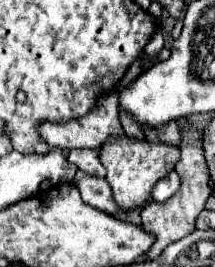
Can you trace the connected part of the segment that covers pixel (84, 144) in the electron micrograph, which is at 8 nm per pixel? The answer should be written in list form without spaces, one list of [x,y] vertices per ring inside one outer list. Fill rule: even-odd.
[[[113,92],[109,96],[103,96],[103,100],[99,100],[95,108],[77,122],[43,124],[39,128],[39,134],[53,148],[59,146],[63,150],[73,150],[73,148],[99,150],[107,138],[125,136],[125,130],[119,122],[117,106],[119,98],[117,92]]]

